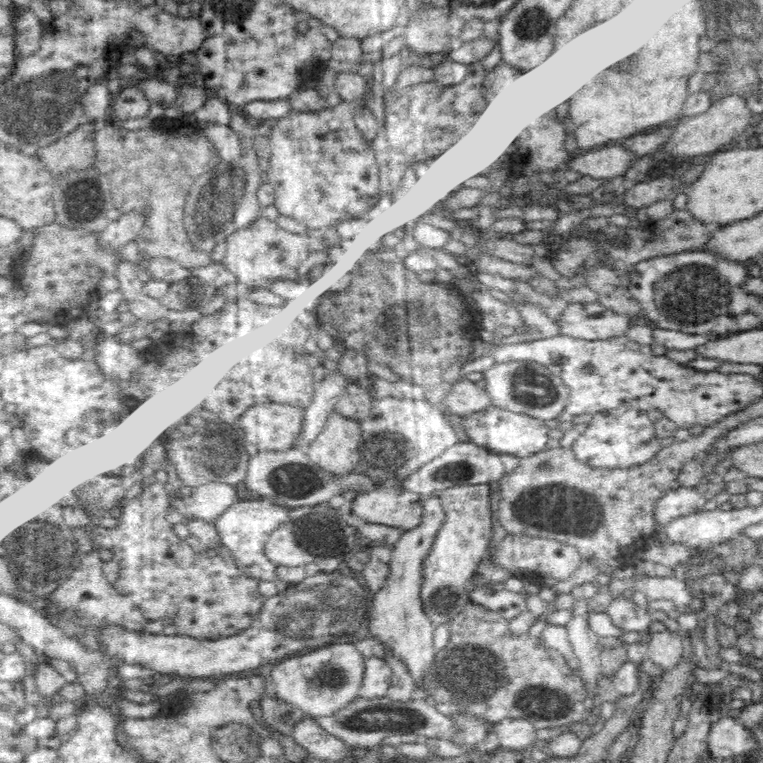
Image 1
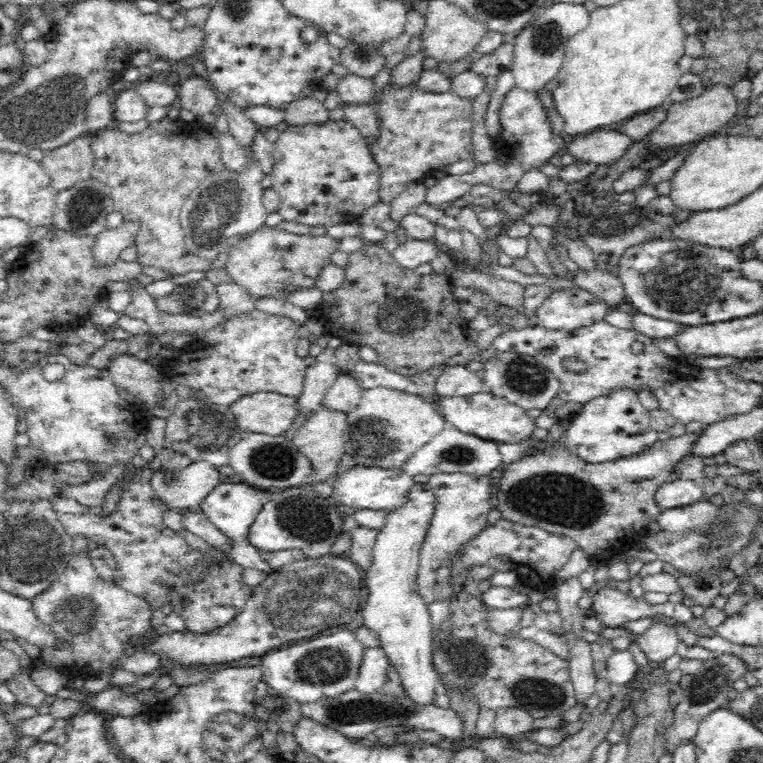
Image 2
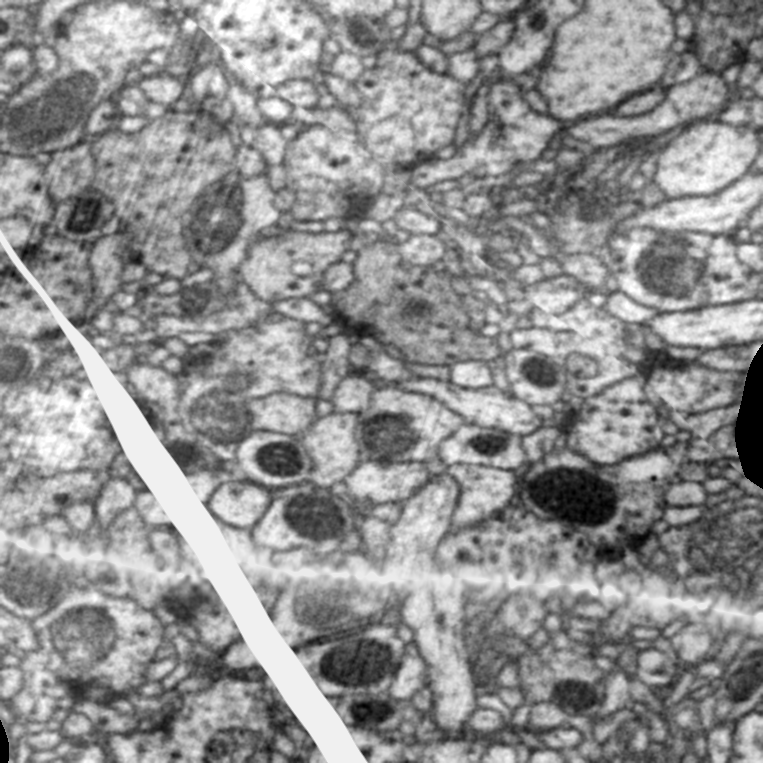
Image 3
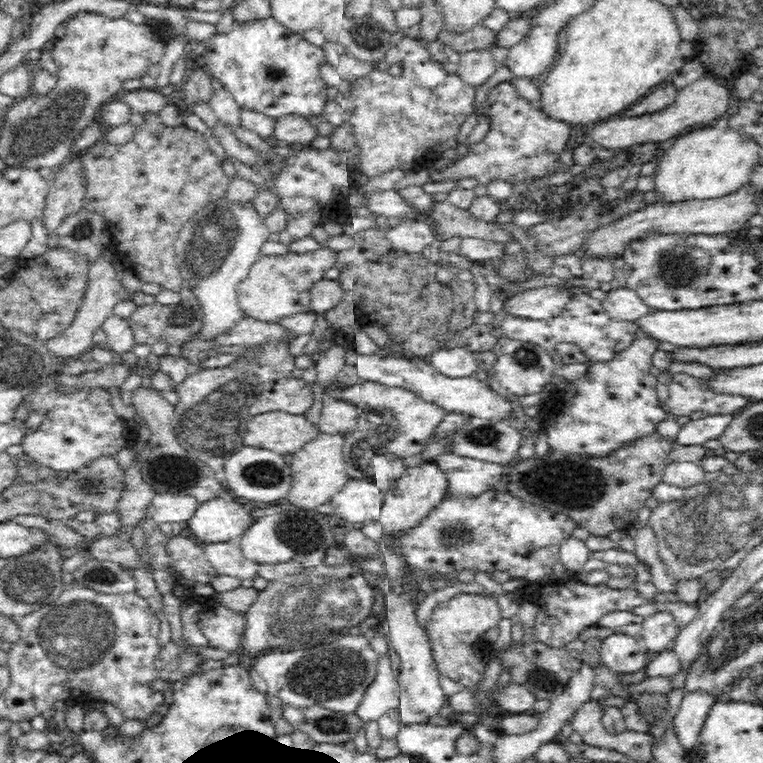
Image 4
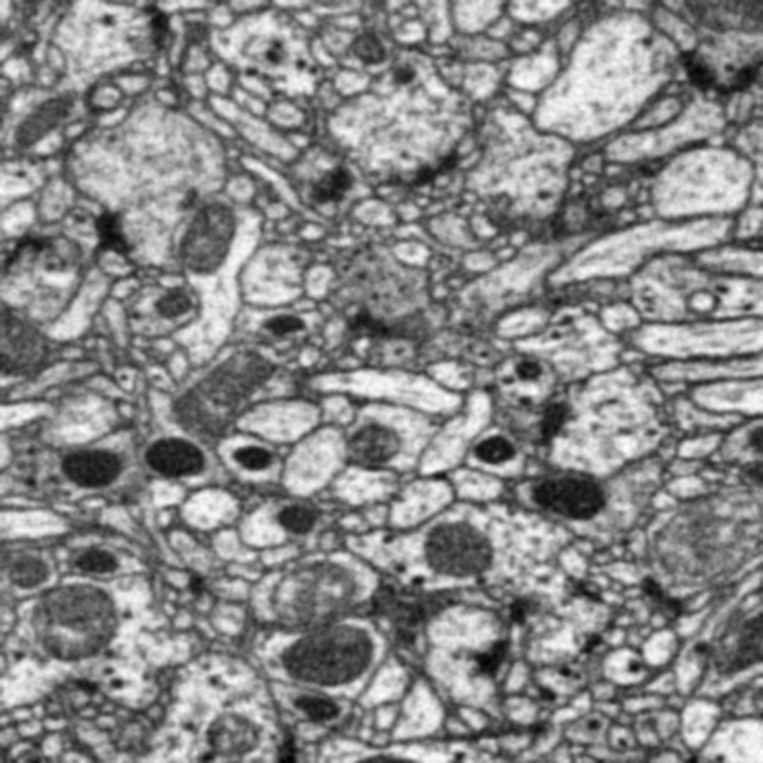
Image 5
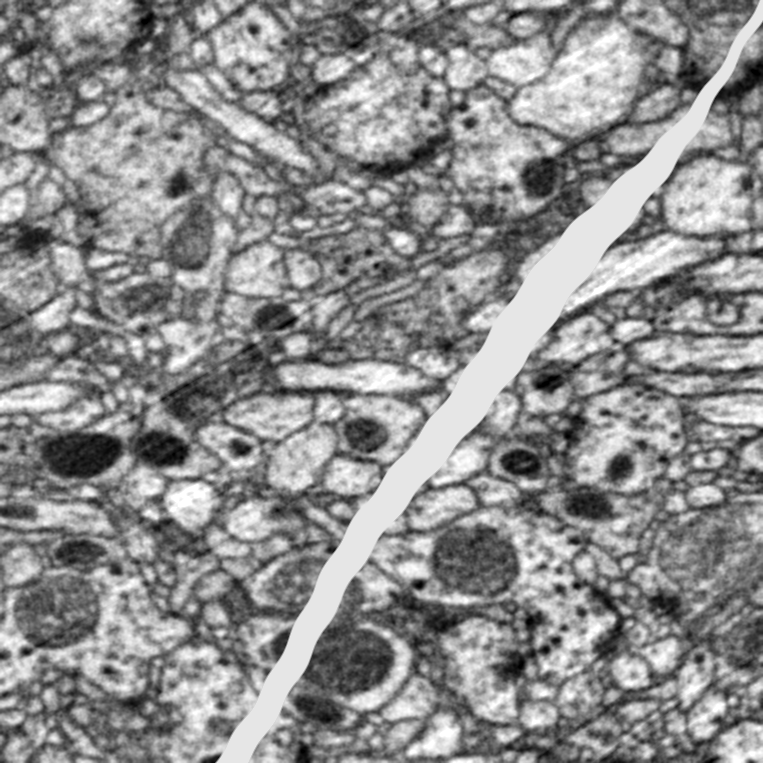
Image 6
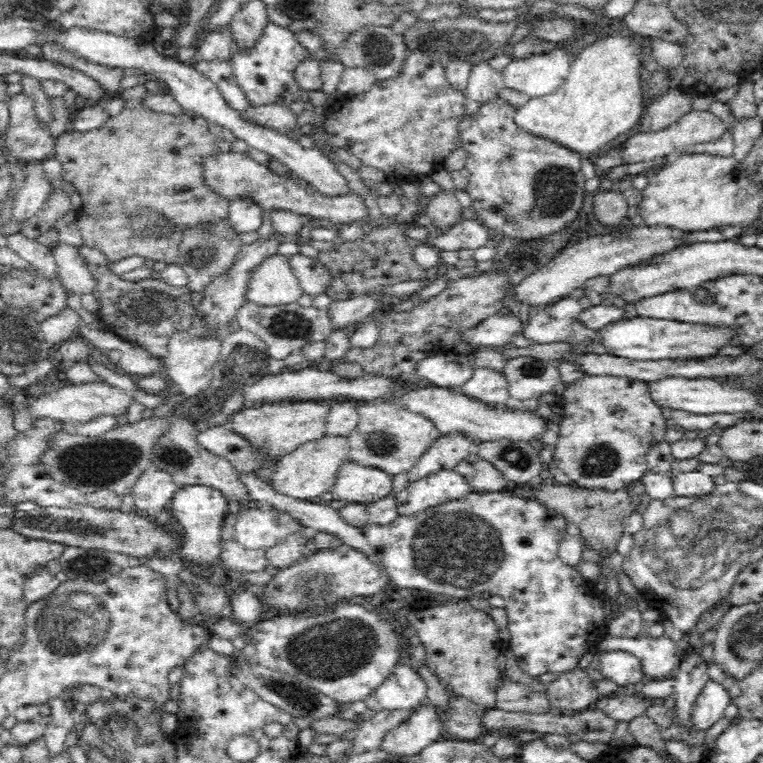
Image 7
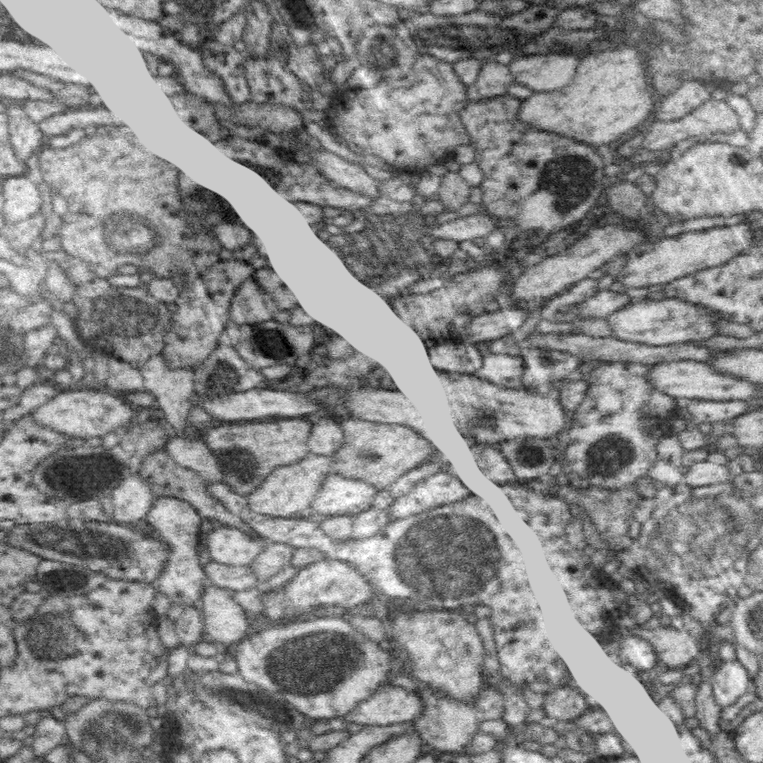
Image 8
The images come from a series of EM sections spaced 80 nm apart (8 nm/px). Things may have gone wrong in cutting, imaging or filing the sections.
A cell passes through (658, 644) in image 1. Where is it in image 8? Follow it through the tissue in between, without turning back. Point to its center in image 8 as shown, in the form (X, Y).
(675, 649)

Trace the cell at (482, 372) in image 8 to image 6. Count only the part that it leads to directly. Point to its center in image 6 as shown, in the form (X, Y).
(500, 408)

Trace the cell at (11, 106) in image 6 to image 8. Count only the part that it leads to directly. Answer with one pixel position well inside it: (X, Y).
(5, 164)

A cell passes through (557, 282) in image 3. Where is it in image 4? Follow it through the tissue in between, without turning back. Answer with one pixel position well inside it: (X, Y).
(545, 303)

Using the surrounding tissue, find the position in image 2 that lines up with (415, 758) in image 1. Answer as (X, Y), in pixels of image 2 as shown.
(408, 750)

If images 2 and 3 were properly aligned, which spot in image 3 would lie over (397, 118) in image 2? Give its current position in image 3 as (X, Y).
(390, 100)

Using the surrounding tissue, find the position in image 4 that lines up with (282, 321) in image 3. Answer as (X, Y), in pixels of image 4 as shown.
(273, 337)

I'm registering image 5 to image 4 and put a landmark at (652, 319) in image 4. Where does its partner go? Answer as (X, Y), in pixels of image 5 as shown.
(653, 333)

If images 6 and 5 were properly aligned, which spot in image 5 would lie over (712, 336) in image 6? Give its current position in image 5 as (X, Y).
(691, 322)

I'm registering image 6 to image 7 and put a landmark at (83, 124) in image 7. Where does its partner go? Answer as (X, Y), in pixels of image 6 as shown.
(75, 118)

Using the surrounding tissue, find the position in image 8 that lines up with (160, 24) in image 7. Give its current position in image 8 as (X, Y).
(175, 12)

